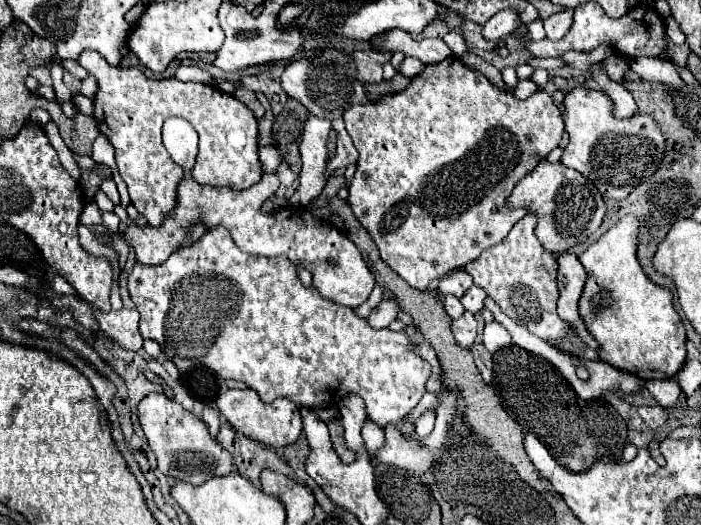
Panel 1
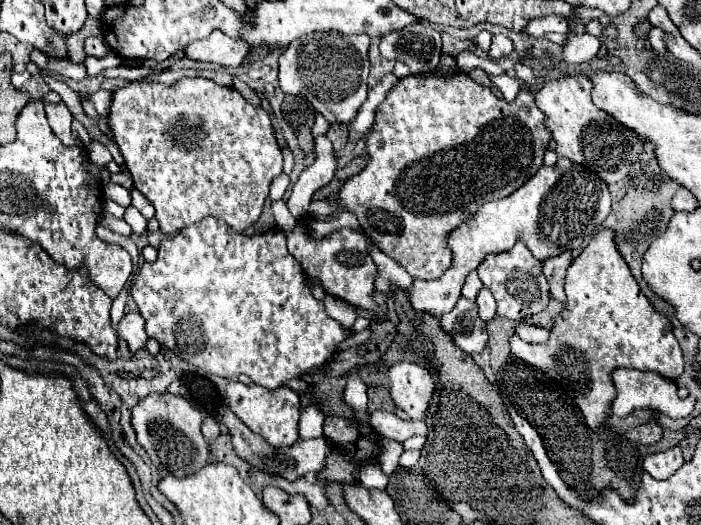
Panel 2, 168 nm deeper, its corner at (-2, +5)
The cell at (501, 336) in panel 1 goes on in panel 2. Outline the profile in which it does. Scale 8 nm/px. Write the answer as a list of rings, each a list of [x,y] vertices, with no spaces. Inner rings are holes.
[[[600,230],[590,244],[582,250],[582,254],[570,264],[566,270],[566,304],[562,306],[560,314],[554,316],[554,326],[550,328],[550,338],[546,344],[530,344],[518,336],[510,338],[510,348],[516,358],[542,370],[552,382],[560,384],[566,394],[570,394],[584,414],[586,422],[598,432],[606,418],[612,412],[612,400],[616,398],[616,388],[612,384],[612,370],[616,368],[634,368],[640,372],[658,372],[664,378],[678,380],[684,372],[684,360],[678,340],[672,334],[672,326],[664,314],[658,314],[646,296],[642,296],[636,280],[630,274],[630,268],[624,260],[620,260],[620,252],[614,244],[612,230]]]

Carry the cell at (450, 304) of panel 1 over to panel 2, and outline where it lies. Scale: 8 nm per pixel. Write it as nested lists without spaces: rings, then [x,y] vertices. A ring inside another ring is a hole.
[[[558,158],[558,162],[554,166],[542,166],[512,196],[482,204],[480,212],[476,212],[476,216],[472,216],[472,220],[468,220],[468,224],[462,224],[460,228],[456,228],[456,232],[452,232],[452,236],[448,236],[448,248],[452,250],[450,268],[438,280],[414,280],[414,284],[408,292],[410,306],[414,312],[426,312],[432,316],[442,316],[454,308],[456,300],[460,298],[460,290],[462,290],[462,284],[464,284],[468,272],[476,270],[480,266],[480,260],[484,260],[484,256],[496,254],[496,252],[506,252],[508,248],[512,248],[512,244],[516,244],[516,240],[520,240],[528,246],[528,250],[536,256],[536,260],[554,258],[560,252],[578,248],[592,234],[592,230],[602,224],[602,220],[608,214],[610,214],[608,184],[604,184],[604,180],[600,180],[600,176],[596,176],[588,168],[584,168],[580,164],[574,166],[566,158]]]

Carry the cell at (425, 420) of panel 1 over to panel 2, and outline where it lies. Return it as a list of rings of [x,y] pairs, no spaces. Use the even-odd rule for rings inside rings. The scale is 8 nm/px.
[[[396,362],[388,368],[388,392],[396,408],[404,410],[412,420],[424,420],[434,394],[434,382],[426,368],[420,368],[418,364],[412,362]]]

